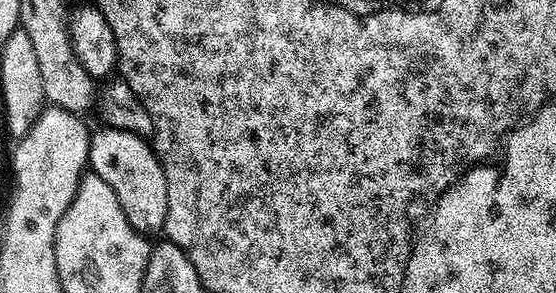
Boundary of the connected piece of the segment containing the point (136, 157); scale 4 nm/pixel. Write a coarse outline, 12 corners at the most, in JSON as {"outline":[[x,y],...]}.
{"outline":[[101,126],[91,174],[138,234],[166,225],[166,173],[145,136]]}

